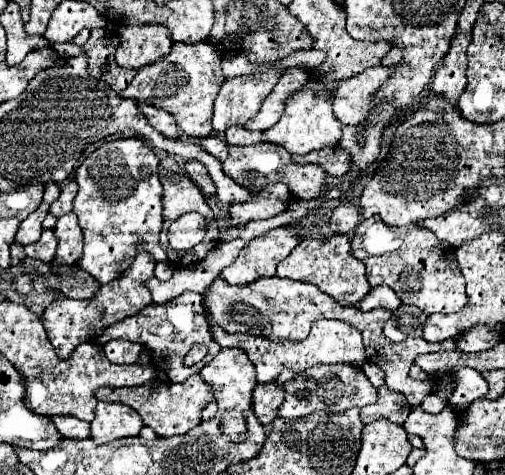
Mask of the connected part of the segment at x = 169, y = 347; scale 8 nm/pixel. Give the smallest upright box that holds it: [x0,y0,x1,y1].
[96,292,220,382]

